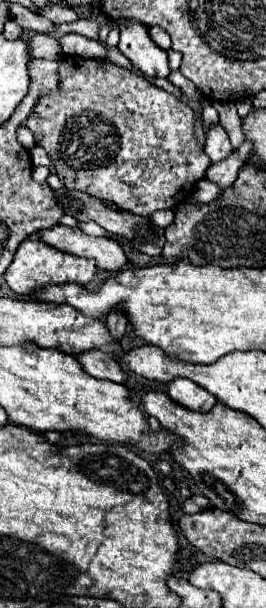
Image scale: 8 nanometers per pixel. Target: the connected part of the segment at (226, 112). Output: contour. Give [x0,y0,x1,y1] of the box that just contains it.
[213,101,244,149]

